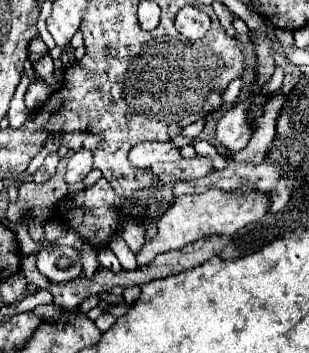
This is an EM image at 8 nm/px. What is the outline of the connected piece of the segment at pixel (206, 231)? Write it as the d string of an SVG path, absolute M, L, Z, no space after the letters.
M206 190L202 194L178 196L176 202L166 210L166 214L156 220L156 236L154 238L146 236L144 246L136 254L138 266L150 264L158 254L184 248L186 244L196 242L198 238L230 236L236 230L244 228L246 224L262 220L268 204L270 204L270 194L264 192L240 194L240 192L224 192L224 190Z

